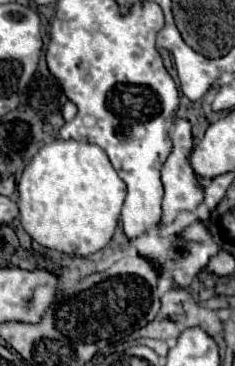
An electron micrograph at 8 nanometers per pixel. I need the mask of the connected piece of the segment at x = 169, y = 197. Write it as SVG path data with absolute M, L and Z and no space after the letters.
M176 120L174 134L172 134L172 152L168 154L164 166L162 166L162 184L164 184L164 202L162 202L162 226L172 224L174 216L180 210L192 212L196 206L204 200L202 186L198 184L198 178L190 166L190 152L192 152L192 126L188 120Z

